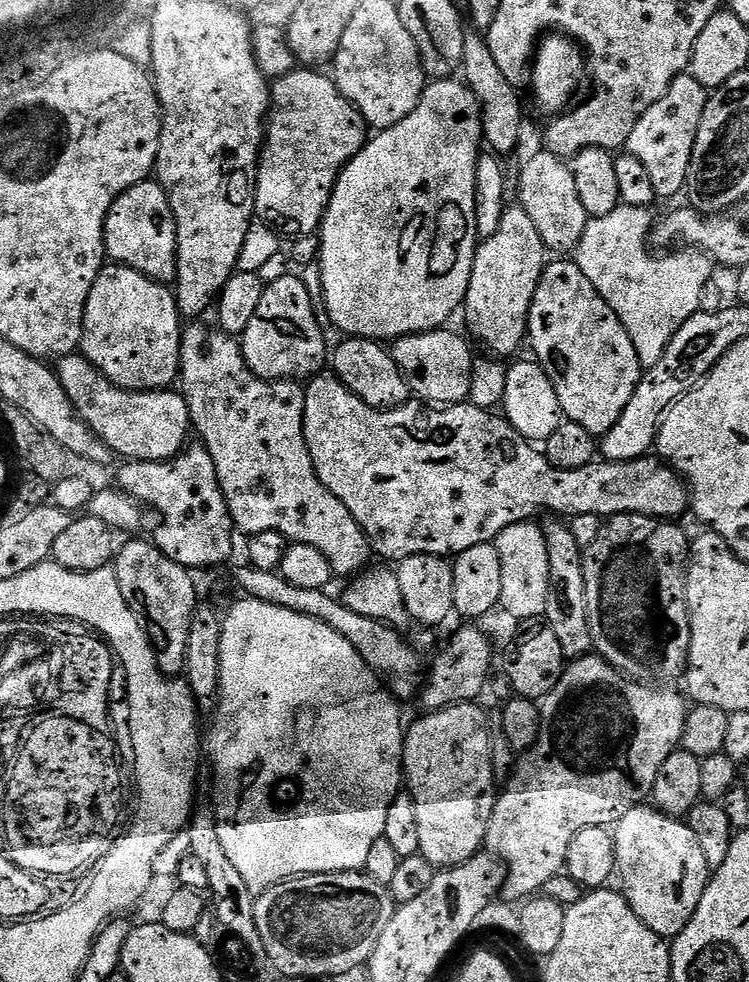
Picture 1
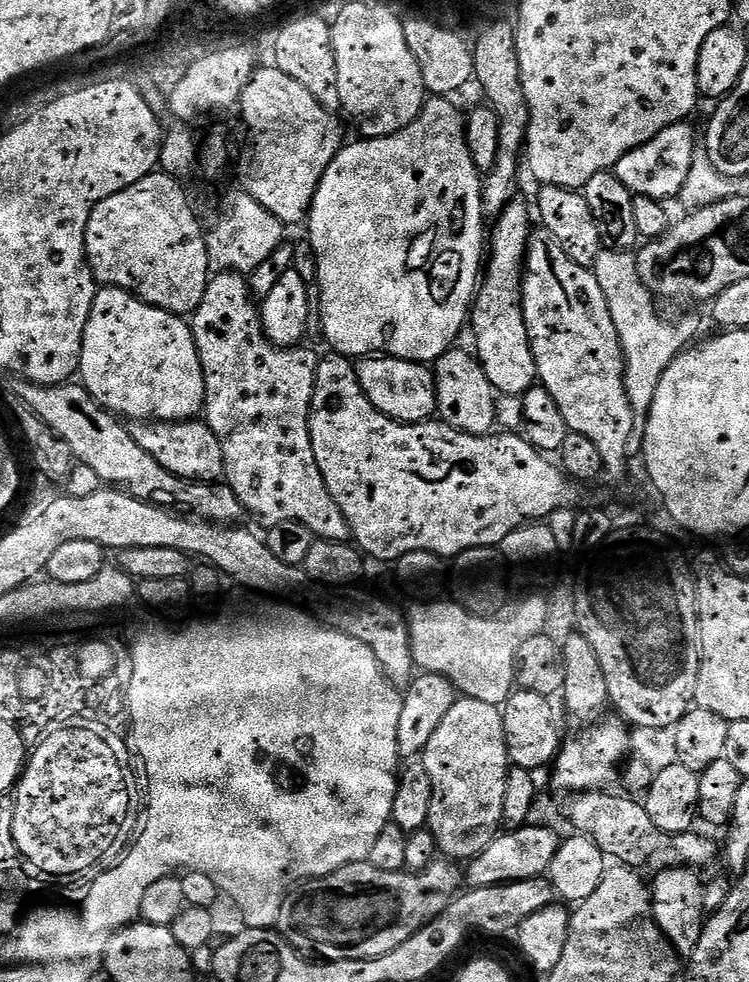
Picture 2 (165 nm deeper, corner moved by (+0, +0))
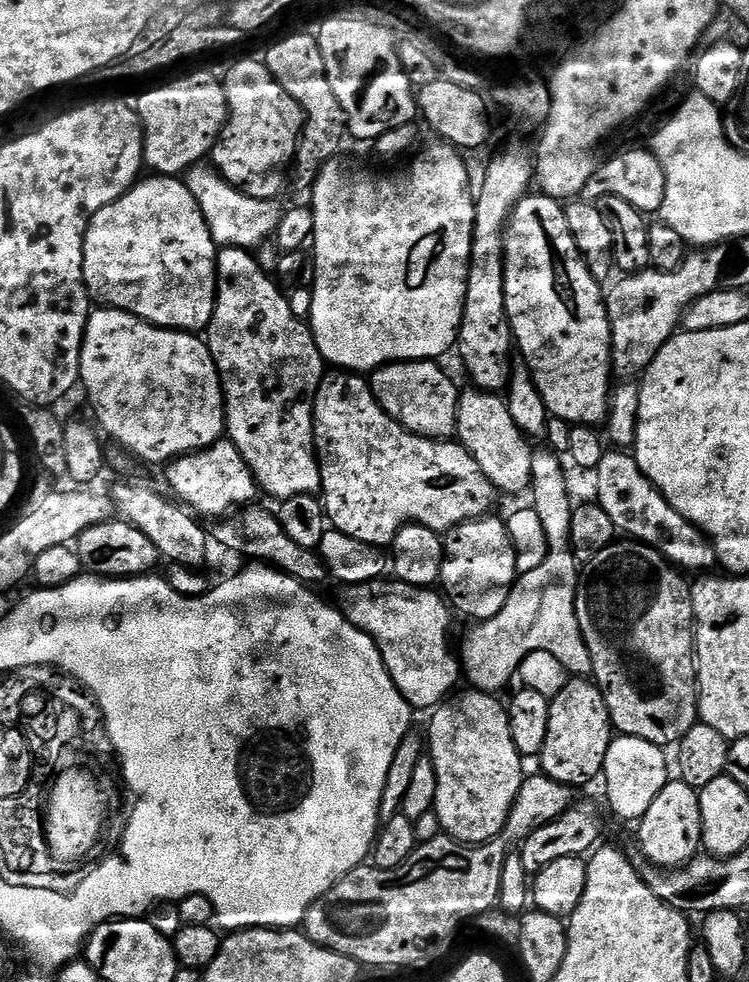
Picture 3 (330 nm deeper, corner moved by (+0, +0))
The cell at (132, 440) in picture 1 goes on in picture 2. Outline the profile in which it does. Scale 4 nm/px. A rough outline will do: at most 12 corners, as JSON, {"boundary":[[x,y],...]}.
{"boundary":[[199,419],[136,422],[134,442],[170,474],[219,481],[224,459]]}

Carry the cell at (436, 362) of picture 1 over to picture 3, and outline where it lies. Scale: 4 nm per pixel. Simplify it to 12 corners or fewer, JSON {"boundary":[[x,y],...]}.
{"boundary":[[461,391],[455,439],[501,493],[532,482],[534,448],[503,395]]}

